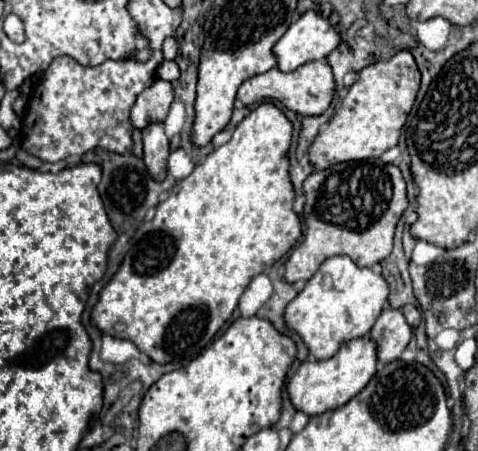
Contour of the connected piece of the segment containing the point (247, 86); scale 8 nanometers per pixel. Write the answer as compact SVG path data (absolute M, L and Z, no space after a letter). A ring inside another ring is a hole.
M315 60L299 66L293 72L281 72L273 68L265 74L253 76L251 80L239 86L237 100L241 100L245 106L253 106L257 102L281 102L287 110L299 116L319 116L329 108L333 94L335 94L335 82L329 64L325 60Z

